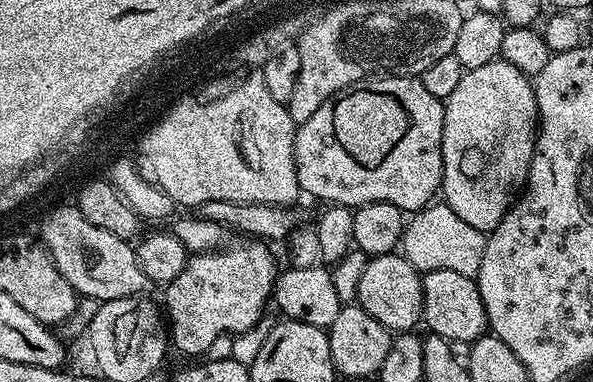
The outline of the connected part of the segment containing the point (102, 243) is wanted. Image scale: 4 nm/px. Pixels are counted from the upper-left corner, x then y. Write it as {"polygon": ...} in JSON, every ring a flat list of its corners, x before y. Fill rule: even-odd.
{"polygon":[[77,206,56,208,42,223,40,242,52,257,56,269,60,269,64,281,68,281,68,285,72,285,72,289,79,296,99,301,133,299,141,296,145,292,142,290,148,287,148,280,144,269,140,269,134,247,127,240,116,237,116,233,108,233,108,229,100,229,100,225,92,225,92,221,88,221,88,217,84,217,84,213,80,213]]}

